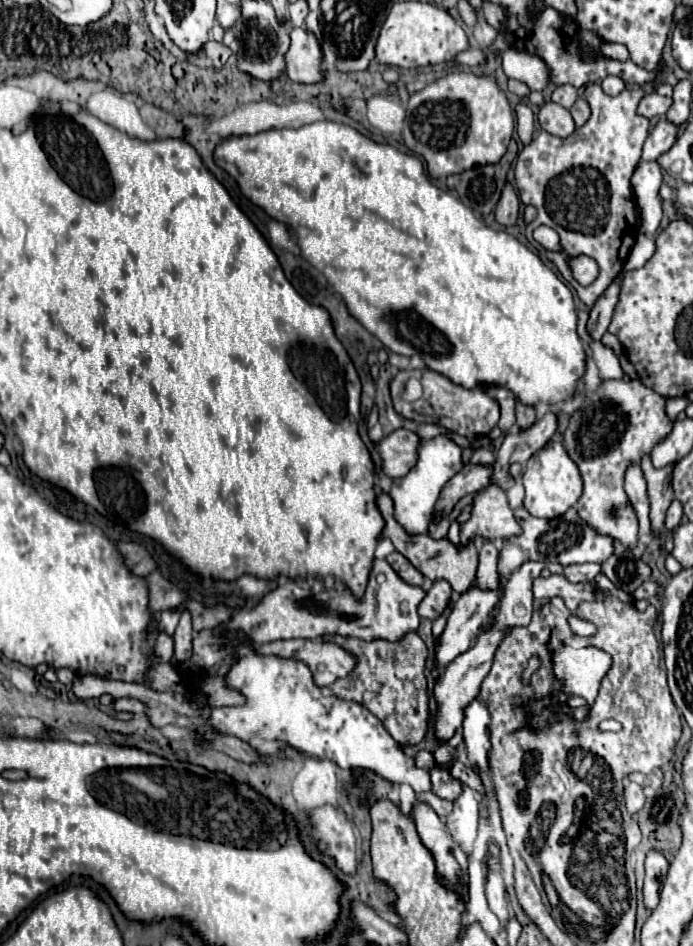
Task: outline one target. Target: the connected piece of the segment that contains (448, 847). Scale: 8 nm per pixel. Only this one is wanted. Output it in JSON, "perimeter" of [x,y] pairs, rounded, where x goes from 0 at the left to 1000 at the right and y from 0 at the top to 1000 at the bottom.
{"perimeter":[[[603,847],[595,853],[595,866],[600,870],[600,878],[603,878],[609,893],[623,902],[623,906],[629,910],[632,931],[644,940],[661,944],[667,948],[667,952],[672,952],[675,925],[672,925],[667,912],[661,910],[658,891],[649,885],[649,881],[644,878],[644,872],[632,864],[632,859],[609,847]]]}

